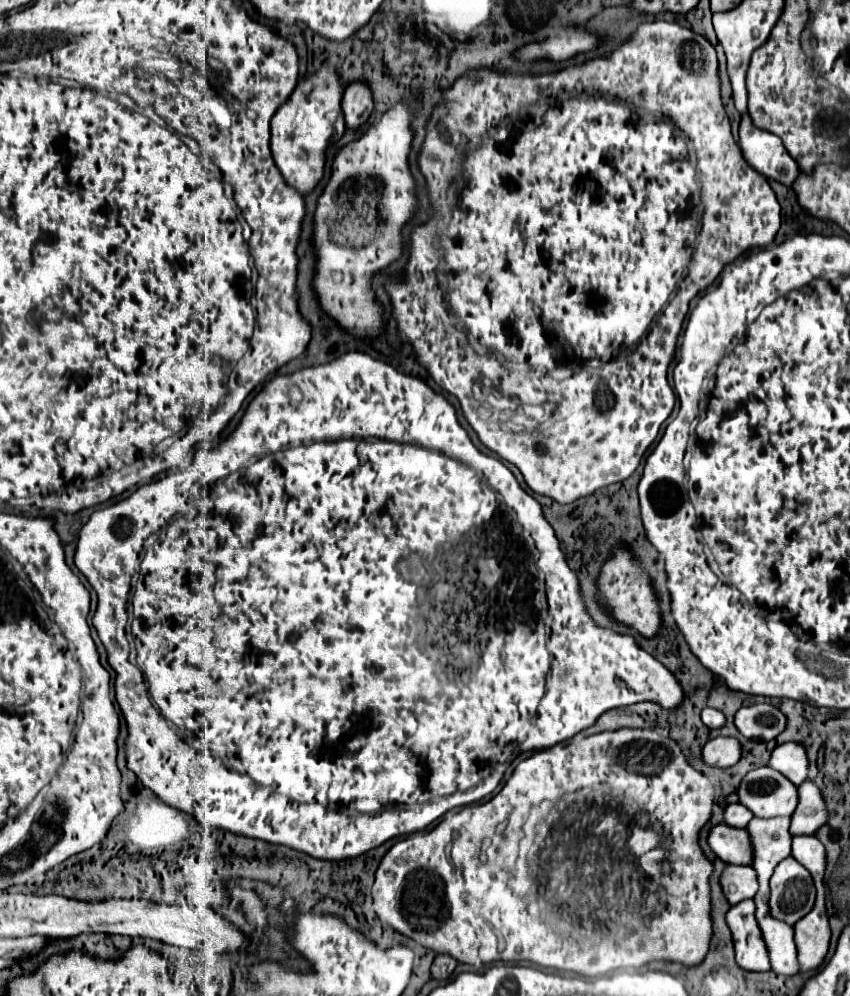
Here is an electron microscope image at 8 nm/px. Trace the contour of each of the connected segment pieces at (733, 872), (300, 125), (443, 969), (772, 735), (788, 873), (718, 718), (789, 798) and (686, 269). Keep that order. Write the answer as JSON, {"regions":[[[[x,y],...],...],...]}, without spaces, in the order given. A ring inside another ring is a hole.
{"regions":[[[[726,865],[722,877],[720,877],[724,895],[728,897],[730,905],[736,905],[744,899],[752,899],[758,891],[756,883],[756,871],[752,867],[738,867],[738,865]]],[[[324,67],[324,71],[316,71],[312,75],[304,75],[288,101],[276,111],[272,117],[272,155],[282,171],[288,185],[292,185],[302,195],[310,193],[316,183],[324,175],[324,151],[330,139],[336,133],[344,133],[344,121],[338,119],[334,125],[326,121],[328,111],[342,113],[342,95],[344,85],[340,83],[340,75],[332,71],[332,67]]],[[[436,955],[432,967],[430,967],[430,973],[432,977],[437,980],[446,980],[450,977],[450,973],[456,969],[456,959],[452,959],[450,955]]],[[[758,703],[742,707],[734,717],[734,725],[746,739],[770,741],[776,739],[786,729],[786,717],[778,707]]],[[[794,857],[784,859],[770,879],[770,913],[772,917],[794,925],[810,913],[814,905],[814,883],[810,873]]],[[[704,707],[704,709],[702,709],[702,723],[704,723],[708,729],[720,729],[720,727],[724,727],[726,717],[724,717],[724,713],[718,711],[718,709]]],[[[770,767],[750,771],[740,783],[738,797],[756,817],[792,815],[798,803],[796,785]]],[[[642,23],[630,41],[616,49],[612,55],[592,59],[584,65],[566,67],[558,73],[542,77],[472,71],[466,79],[458,79],[448,91],[444,91],[444,99],[446,103],[432,111],[432,119],[428,123],[430,131],[418,157],[420,171],[424,173],[427,182],[433,214],[428,223],[417,226],[411,234],[406,279],[386,285],[386,291],[392,297],[394,317],[400,323],[400,331],[404,331],[410,339],[418,361],[428,369],[428,373],[442,389],[458,397],[462,411],[470,427],[478,433],[480,441],[490,451],[498,453],[504,461],[514,463],[532,491],[548,495],[558,503],[572,503],[600,487],[624,481],[636,471],[646,449],[656,441],[660,425],[674,409],[676,397],[668,385],[668,365],[674,359],[676,341],[690,301],[708,285],[712,285],[728,263],[736,261],[750,249],[764,249],[774,241],[780,229],[780,205],[766,177],[756,173],[746,163],[730,133],[730,121],[720,95],[718,59],[714,45],[706,37],[678,23]],[[448,213],[450,221],[446,225],[438,225],[438,219],[444,219]],[[470,335],[476,337],[484,347],[502,353],[516,363],[526,361],[534,369],[552,371],[556,365],[572,361],[582,369],[570,379],[556,381],[556,387],[544,395],[542,405],[530,405],[538,407],[536,413],[528,411],[528,405],[524,409],[520,403],[518,407],[510,405],[508,409],[498,409],[496,405],[486,405],[474,399],[474,385],[484,363],[490,359],[490,353],[478,355],[470,344]]]]}

